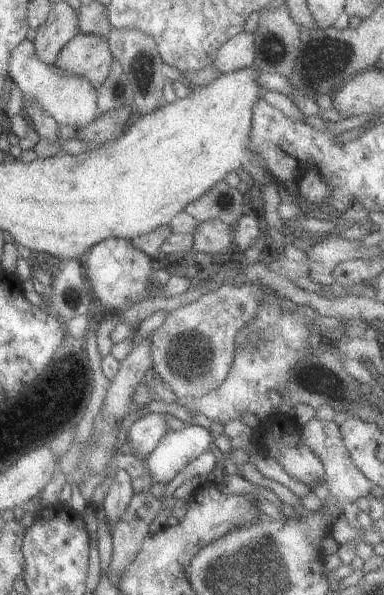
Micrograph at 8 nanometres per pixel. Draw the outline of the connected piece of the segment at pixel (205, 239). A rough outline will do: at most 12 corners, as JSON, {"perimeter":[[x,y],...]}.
{"perimeter":[[198,223],[191,250],[218,254],[233,241],[233,226]]}

